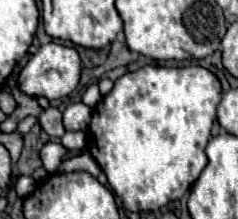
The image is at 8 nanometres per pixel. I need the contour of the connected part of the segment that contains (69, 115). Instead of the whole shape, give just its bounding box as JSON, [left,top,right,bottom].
[63,103,91,131]

